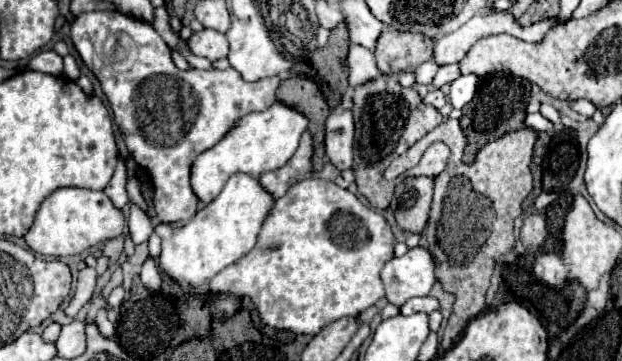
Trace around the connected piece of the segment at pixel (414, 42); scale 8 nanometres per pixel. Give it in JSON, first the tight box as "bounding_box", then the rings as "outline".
{"bounding_box":[375,30,433,76],"outline":[[[385,30],[375,44],[375,60],[383,76],[411,72],[431,60],[433,40],[417,32]]]}

